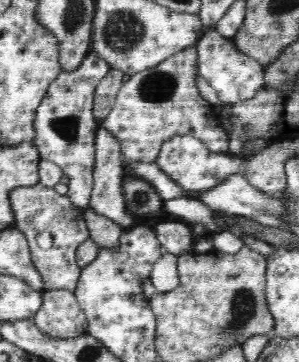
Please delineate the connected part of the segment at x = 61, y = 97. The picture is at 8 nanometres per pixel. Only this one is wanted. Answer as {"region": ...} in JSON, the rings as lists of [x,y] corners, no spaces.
{"region":[[[90,51],[72,72],[61,71],[50,83],[46,96],[34,112],[35,142],[41,160],[57,164],[69,178],[67,197],[76,208],[88,209],[93,190],[96,134],[100,122],[93,113],[93,98],[100,81],[111,66],[96,52]]]}

